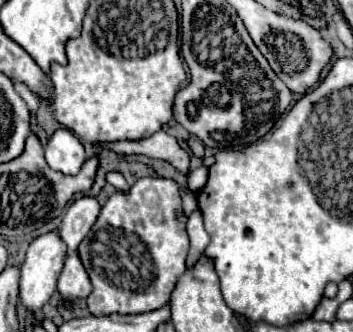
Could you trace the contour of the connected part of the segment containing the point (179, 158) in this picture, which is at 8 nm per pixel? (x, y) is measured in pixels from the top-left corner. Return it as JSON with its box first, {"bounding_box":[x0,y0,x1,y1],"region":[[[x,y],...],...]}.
{"bounding_box":[106,130,188,174],"region":[[[160,130],[154,136],[144,138],[144,140],[124,140],[124,142],[114,142],[114,144],[106,144],[106,146],[110,150],[114,150],[118,154],[126,154],[126,156],[144,154],[148,158],[166,160],[182,174],[188,174],[188,154],[164,130]]]}

